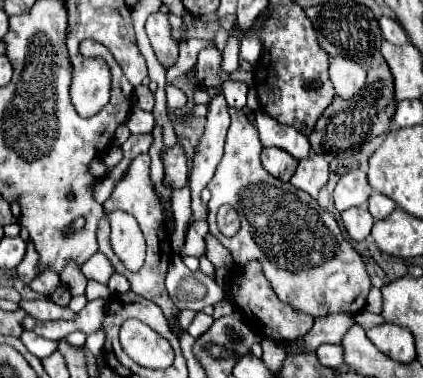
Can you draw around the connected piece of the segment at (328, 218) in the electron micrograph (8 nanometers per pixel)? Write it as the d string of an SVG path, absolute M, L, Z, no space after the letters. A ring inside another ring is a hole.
M228 107L228 113L232 117L232 125L226 137L224 157L208 185L212 191L212 199L208 203L210 233L234 255L236 263L242 265L258 261L264 275L272 281L276 295L284 303L290 303L314 317L355 309L360 311L366 305L364 301L370 291L370 277L362 257L342 237L334 217L320 209L314 197L272 177L262 167L262 143L248 117L234 107ZM220 205L232 205L240 217L240 229L234 237L224 237L216 227L216 213Z

